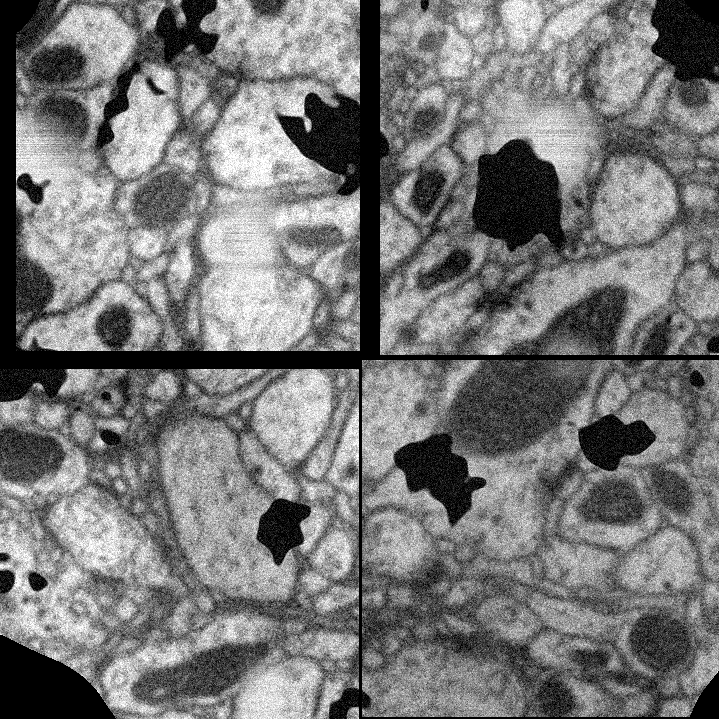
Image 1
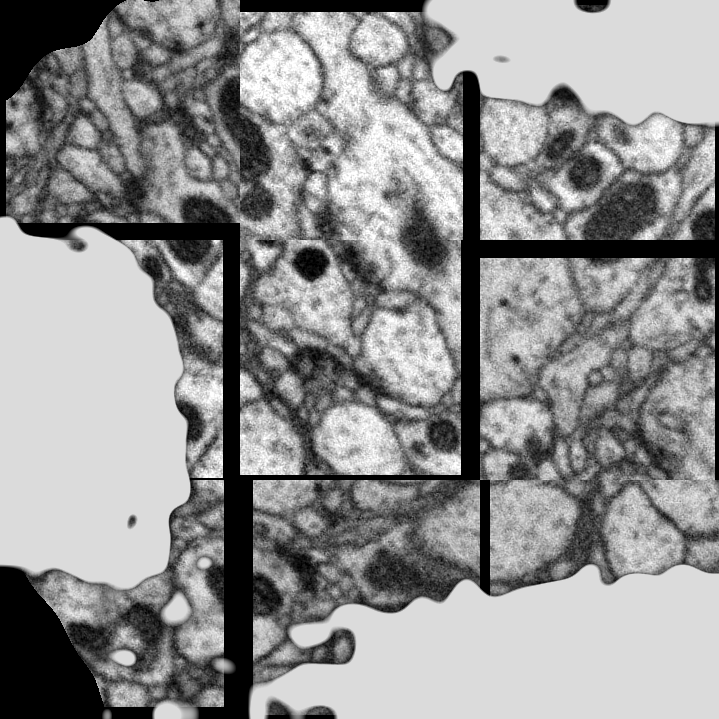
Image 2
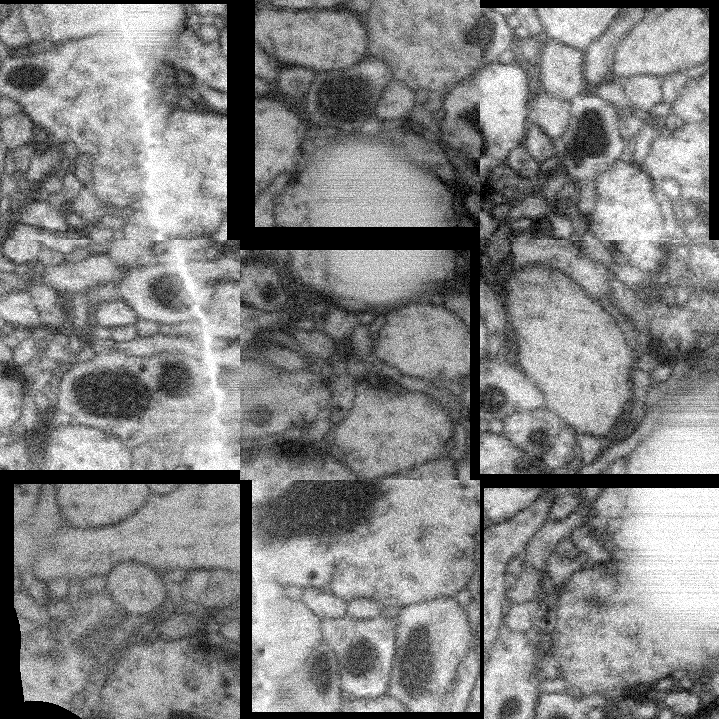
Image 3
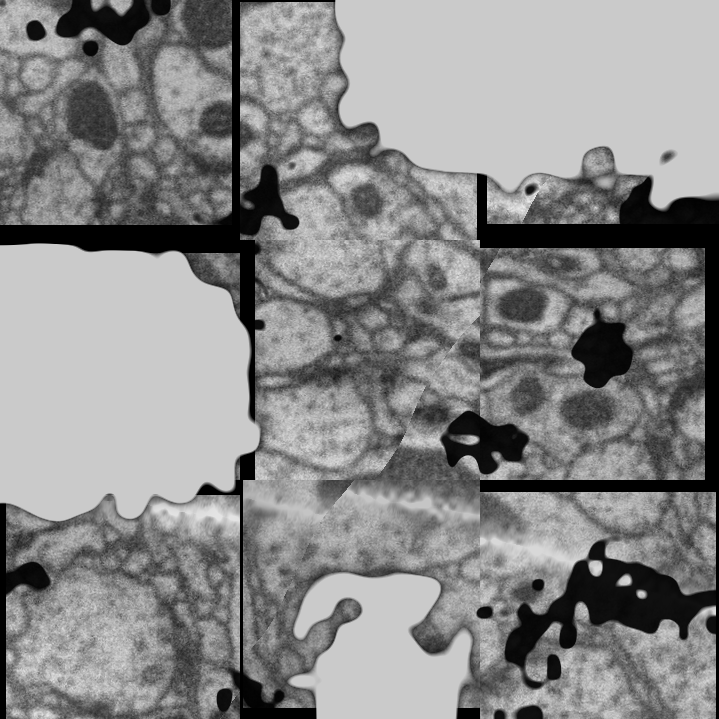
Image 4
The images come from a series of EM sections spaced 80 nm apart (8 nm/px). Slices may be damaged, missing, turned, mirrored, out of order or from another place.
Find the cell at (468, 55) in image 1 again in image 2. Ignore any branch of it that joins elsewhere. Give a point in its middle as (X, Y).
(84, 163)

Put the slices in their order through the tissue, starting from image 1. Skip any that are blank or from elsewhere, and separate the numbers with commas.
1, 4, 3, 2

